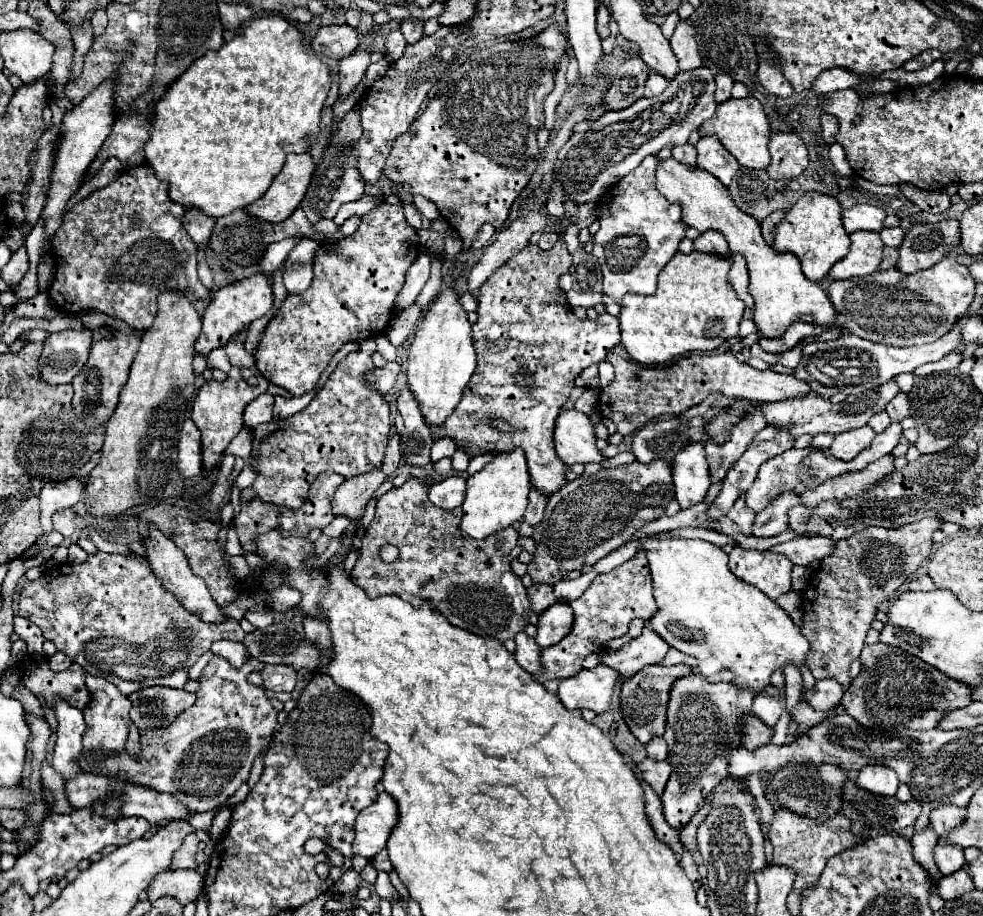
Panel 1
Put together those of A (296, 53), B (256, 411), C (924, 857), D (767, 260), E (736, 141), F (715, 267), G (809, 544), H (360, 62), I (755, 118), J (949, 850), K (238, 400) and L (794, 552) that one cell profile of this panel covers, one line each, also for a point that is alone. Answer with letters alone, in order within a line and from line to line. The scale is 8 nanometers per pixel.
A
B
C
D
E I
F
G L
H
J
K

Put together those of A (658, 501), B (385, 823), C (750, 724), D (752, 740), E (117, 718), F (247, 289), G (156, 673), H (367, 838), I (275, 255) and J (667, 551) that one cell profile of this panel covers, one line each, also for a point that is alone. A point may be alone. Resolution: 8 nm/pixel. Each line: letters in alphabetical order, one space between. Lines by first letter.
A
B H
C D
E
F
G
I
J

